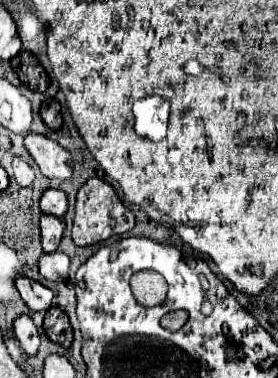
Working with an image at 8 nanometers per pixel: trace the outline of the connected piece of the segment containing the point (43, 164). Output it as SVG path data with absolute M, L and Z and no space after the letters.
M29 134L25 138L25 146L45 178L69 180L73 176L71 154L63 146L59 146L55 140L41 134Z

